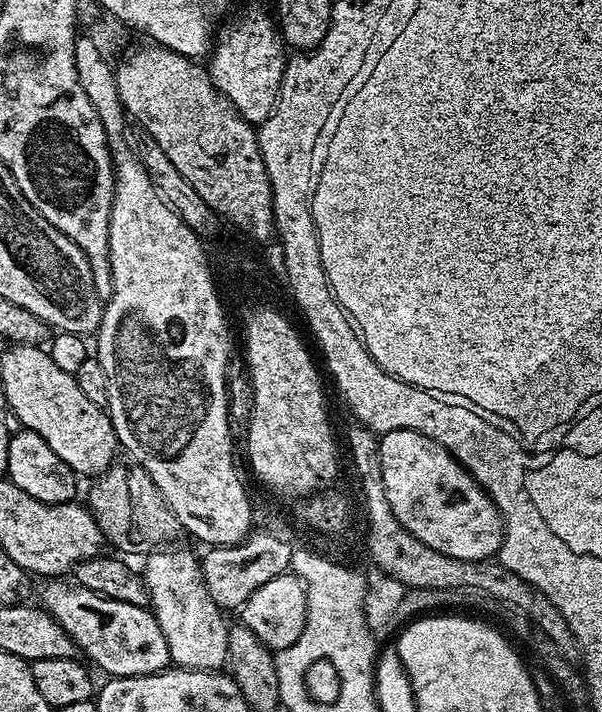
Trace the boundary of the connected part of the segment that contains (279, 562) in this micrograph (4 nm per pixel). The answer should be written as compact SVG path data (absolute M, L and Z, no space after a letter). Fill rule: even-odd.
M253 531L247 540L238 544L212 546L200 560L200 569L206 582L206 590L210 598L222 610L228 608L243 609L244 603L258 590L258 586L266 586L270 578L278 578L289 571L292 563L293 545L284 541L283 535L275 532Z

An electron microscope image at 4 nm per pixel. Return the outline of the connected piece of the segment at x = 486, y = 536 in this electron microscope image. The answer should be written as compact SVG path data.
M411 428L410 430L390 430L383 433L379 437L378 443L380 445L380 458L382 460L382 482L386 482L386 498L390 498L390 506L394 510L394 514L398 518L398 522L410 534L414 534L414 538L418 538L426 546L430 546L434 550L438 550L442 554L446 554L450 558L462 558L463 560L487 560L495 557L500 551L502 542L504 541L504 518L496 508L496 504L488 493L480 487L477 480L467 472L461 464L454 459L452 455L446 451L438 442L434 442L432 436L428 436L424 432L416 432Z

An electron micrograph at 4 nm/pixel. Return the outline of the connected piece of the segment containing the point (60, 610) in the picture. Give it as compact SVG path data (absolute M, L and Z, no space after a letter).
M64 582L45 583L48 585L40 592L39 603L62 626L62 630L66 630L77 649L85 652L102 671L108 672L104 674L112 678L145 676L169 667L170 650L162 626L158 626L155 614L147 607L118 602L71 583L60 583Z

